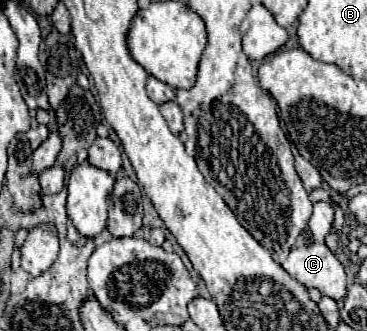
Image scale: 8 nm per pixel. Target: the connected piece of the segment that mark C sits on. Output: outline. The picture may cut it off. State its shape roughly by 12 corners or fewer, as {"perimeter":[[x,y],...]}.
{"perimeter":[[325,244],[293,246],[283,268],[341,300],[347,274]]}

